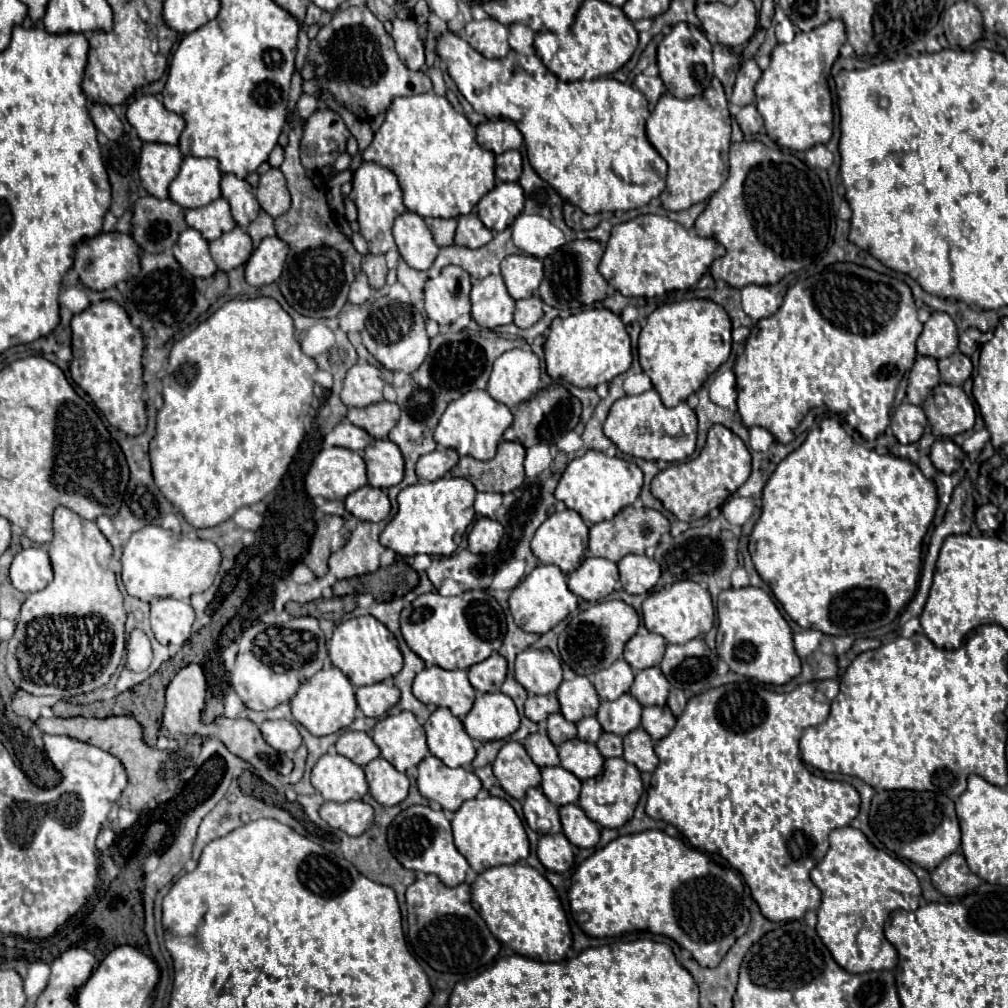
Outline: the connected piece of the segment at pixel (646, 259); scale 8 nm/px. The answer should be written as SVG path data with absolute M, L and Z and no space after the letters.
M639 215L627 223L619 223L611 231L599 273L605 281L627 297L659 297L667 291L689 289L695 285L709 265L725 255L725 247L715 239L689 233L683 225L661 215Z

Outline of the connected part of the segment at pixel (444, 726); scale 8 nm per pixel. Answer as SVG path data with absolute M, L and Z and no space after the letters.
M439 707L431 713L431 717L425 721L425 733L427 733L427 747L431 755L441 759L447 767L467 767L475 759L475 743L465 733L463 723L445 707Z

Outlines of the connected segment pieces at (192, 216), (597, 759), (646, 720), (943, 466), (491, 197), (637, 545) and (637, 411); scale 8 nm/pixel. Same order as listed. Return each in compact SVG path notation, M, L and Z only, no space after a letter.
M223 197L199 209L187 209L185 221L191 229L197 229L207 241L215 241L217 237L221 237L223 233L235 227L235 221L229 211L229 203Z
M571 739L559 745L559 759L561 767L571 771L581 781L599 775L605 761L593 743L585 743L581 739Z
M643 707L641 727L653 741L659 741L671 733L671 727L675 727L675 717L667 707Z
M937 439L931 447L931 461L936 469L943 471L943 473L953 473L961 467L961 462L965 458L965 453L962 448L955 442L948 439Z
M499 183L477 203L479 219L491 231L503 231L523 211L523 199L519 183Z
M625 507L621 509L613 519L601 521L589 529L589 551L593 557L603 557L609 561L619 561L629 553L643 555L647 547L655 547L661 539L661 535L669 531L669 521L655 509L635 509L635 507Z
M655 389L641 395L625 395L613 403L609 409L603 433L617 445L619 451L631 457L641 457L647 461L683 461L695 451L697 441L697 415L687 403L677 407L665 407Z

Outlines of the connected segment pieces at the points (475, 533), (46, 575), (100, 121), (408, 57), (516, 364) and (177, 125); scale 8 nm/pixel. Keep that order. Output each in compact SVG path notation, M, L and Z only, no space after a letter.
M481 517L473 523L469 531L469 551L471 553L491 553L497 549L503 537L503 525L495 519Z
M43 547L23 549L11 563L11 583L21 593L35 593L53 581L53 569L49 555Z
M95 103L95 105L91 105L89 115L91 115L95 127L97 127L101 133L105 133L111 141L119 139L119 135L123 133L123 125L121 125L119 117L115 115L115 111L113 111L109 105Z
M395 19L391 37L395 41L395 49L399 59L411 69L419 71L425 65L425 47L419 39L419 27L415 19Z
M511 349L497 357L487 393L513 409L521 401L535 395L539 389L539 357L533 351Z
M139 95L127 107L127 121L141 141L177 145L185 127L183 119L163 107L155 95Z

